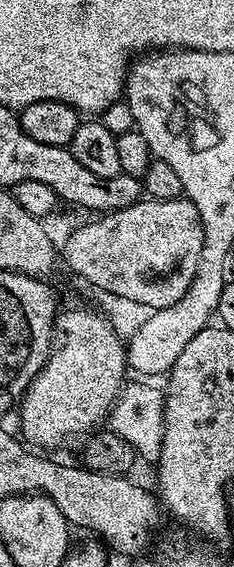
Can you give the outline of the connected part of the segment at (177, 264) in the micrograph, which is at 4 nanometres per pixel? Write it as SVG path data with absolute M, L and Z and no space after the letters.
M187 197L165 201L141 199L130 207L122 207L113 213L88 220L92 221L78 226L65 239L64 249L62 245L62 265L70 269L74 276L85 277L94 288L105 289L124 301L133 301L136 305L145 305L145 310L155 311L178 303L178 299L186 295L190 283L197 280L200 260L206 257L204 232L198 207L194 207L194 203Z

